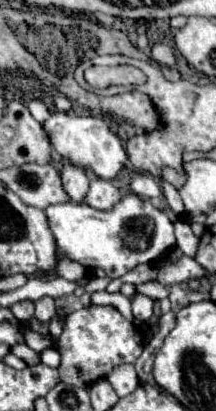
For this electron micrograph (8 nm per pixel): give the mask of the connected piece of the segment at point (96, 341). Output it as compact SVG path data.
M89 305L79 311L65 315L65 327L57 341L57 351L61 353L59 377L67 385L89 387L91 383L107 377L117 365L135 363L143 351L143 333L129 323L115 307Z

